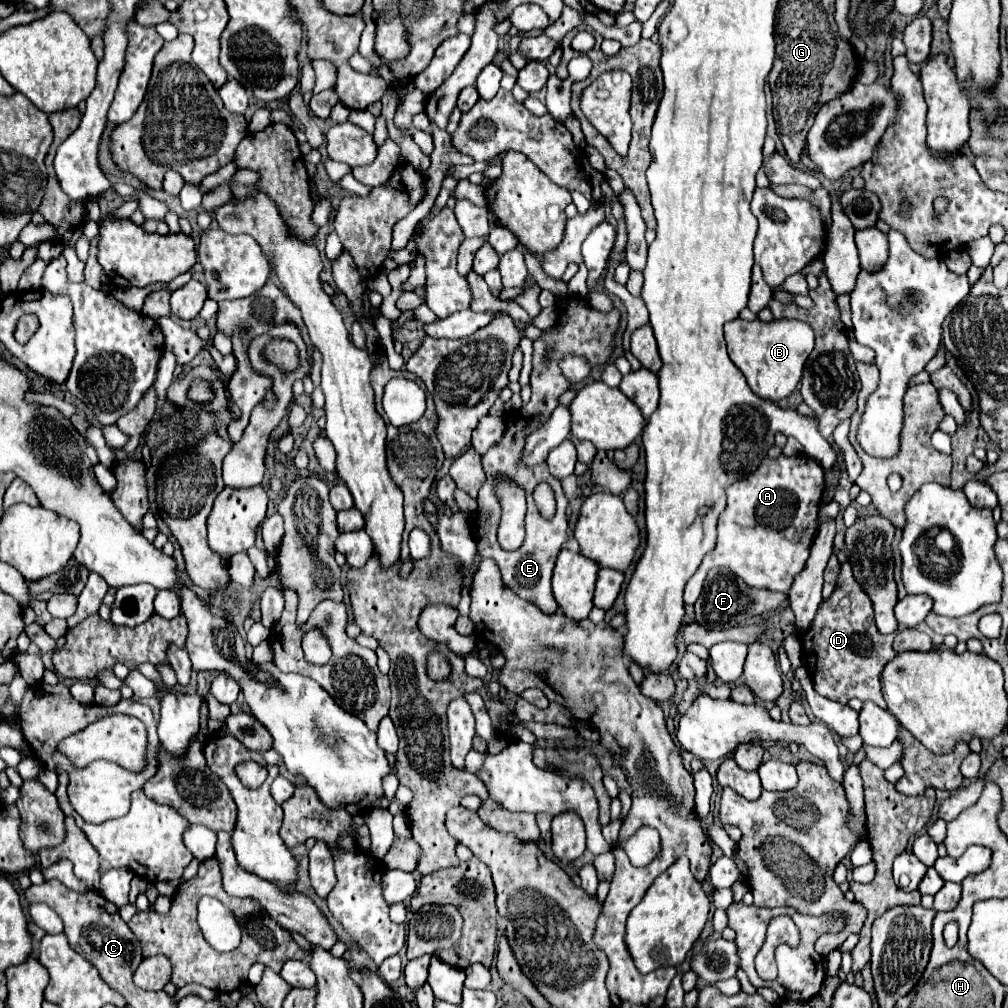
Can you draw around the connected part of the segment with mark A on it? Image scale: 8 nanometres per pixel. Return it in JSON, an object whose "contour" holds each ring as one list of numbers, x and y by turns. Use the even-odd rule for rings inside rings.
{"contour":[[780,454,778,458,764,458,762,464,748,474,744,480,734,482,732,486,726,488,726,508,718,518,718,540,712,552,704,556,702,564,698,566,696,574,688,580,684,588,684,602,694,604,702,592,704,578,710,568,714,566,728,566,736,576,740,576,748,586,752,588,768,588,776,592,788,592,792,586,794,576,804,568,810,546,816,538,818,532,818,510,822,504,822,494,824,494,824,470,816,460,810,456,784,456]]}

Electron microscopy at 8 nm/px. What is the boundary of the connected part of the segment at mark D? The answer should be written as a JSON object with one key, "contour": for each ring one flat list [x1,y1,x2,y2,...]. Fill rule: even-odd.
{"contour":[[848,562,840,568,834,594,830,596,830,600,820,604,814,622,800,638,804,646,804,662,808,664,814,690,820,696,840,704,846,704,850,698,858,698,862,702,872,700,880,708,886,708,878,676,884,664,896,654,892,648,892,636,878,632,874,624,872,602,868,600,860,584,856,584]]}

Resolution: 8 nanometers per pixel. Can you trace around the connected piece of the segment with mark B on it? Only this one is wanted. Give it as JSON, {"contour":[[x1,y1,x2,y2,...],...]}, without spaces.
{"contour":[[736,318,724,326,730,360,742,370,750,390,764,398,778,402,788,398,802,378,806,358,814,348,814,332,802,320,772,320,772,322,746,322]]}

